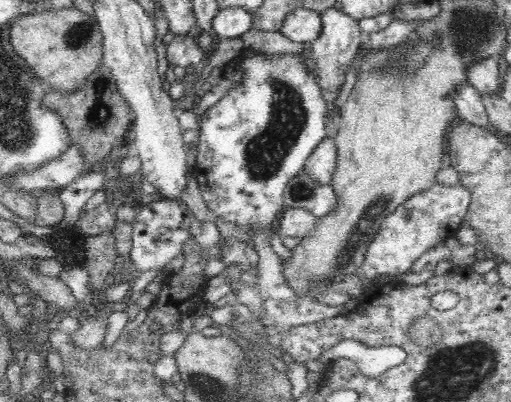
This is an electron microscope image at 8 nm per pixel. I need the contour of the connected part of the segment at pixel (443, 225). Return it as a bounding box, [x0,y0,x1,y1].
[357,183,471,287]

